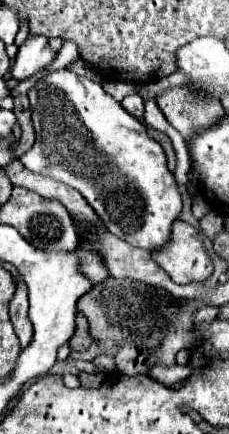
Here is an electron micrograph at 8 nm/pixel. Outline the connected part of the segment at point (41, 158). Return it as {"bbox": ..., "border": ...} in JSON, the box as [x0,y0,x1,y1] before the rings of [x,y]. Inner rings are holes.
{"bbox":[21,70,181,252],"border":[[[57,70],[57,72],[47,74],[41,82],[37,82],[37,84],[27,92],[27,96],[29,96],[29,102],[31,102],[31,114],[33,114],[33,126],[35,126],[37,140],[35,140],[35,146],[33,146],[29,152],[25,152],[25,154],[21,156],[21,164],[23,164],[27,170],[31,170],[31,172],[47,174],[47,176],[51,176],[51,178],[55,178],[55,180],[59,180],[59,182],[63,182],[63,184],[67,184],[67,186],[79,190],[79,192],[83,194],[83,198],[89,202],[89,206],[95,210],[95,214],[99,216],[99,220],[105,224],[105,228],[107,228],[111,234],[115,234],[117,238],[121,238],[121,240],[125,240],[125,242],[129,242],[129,244],[133,244],[133,246],[147,248],[147,250],[151,250],[151,252],[161,250],[161,248],[169,242],[169,238],[171,238],[171,226],[173,226],[173,222],[177,220],[177,216],[179,216],[179,212],[181,212],[181,194],[179,194],[179,188],[177,188],[177,182],[175,182],[173,174],[171,174],[169,168],[167,168],[165,152],[163,152],[163,148],[159,146],[159,142],[155,142],[153,138],[149,138],[147,132],[145,132],[145,126],[143,126],[137,118],[133,118],[133,116],[131,116],[113,96],[109,96],[99,84],[95,84],[95,82],[85,82],[83,78],[79,78],[77,74],[73,74],[73,72],[69,72],[69,70]]]}

